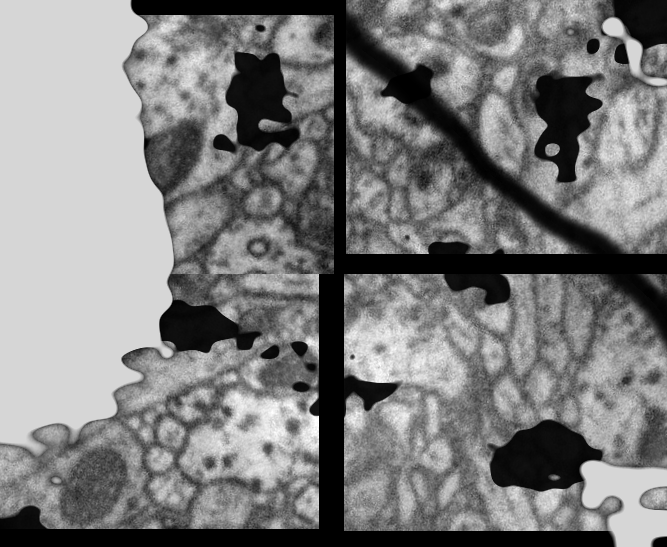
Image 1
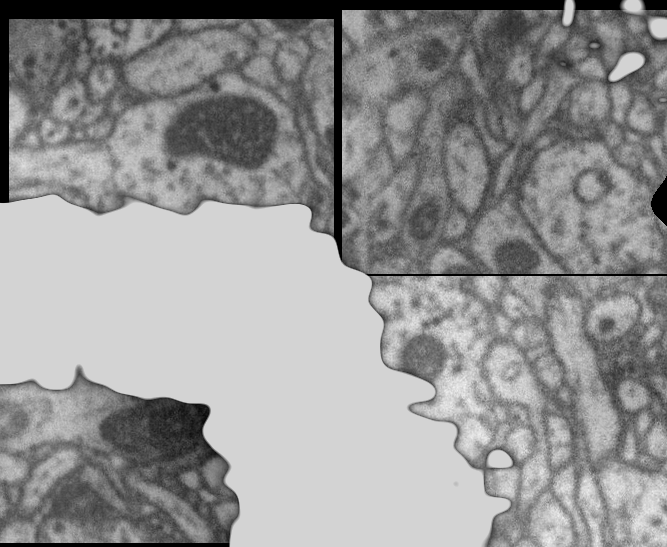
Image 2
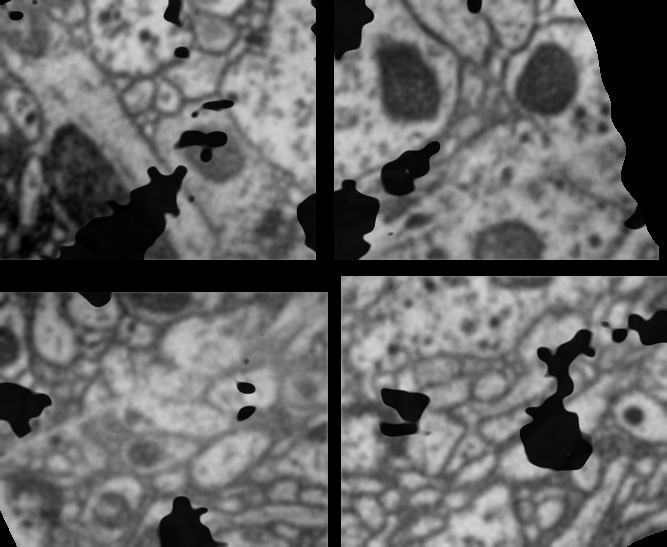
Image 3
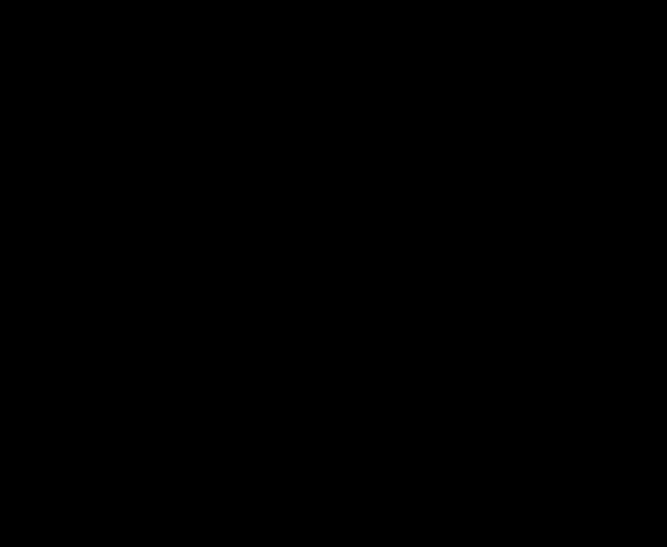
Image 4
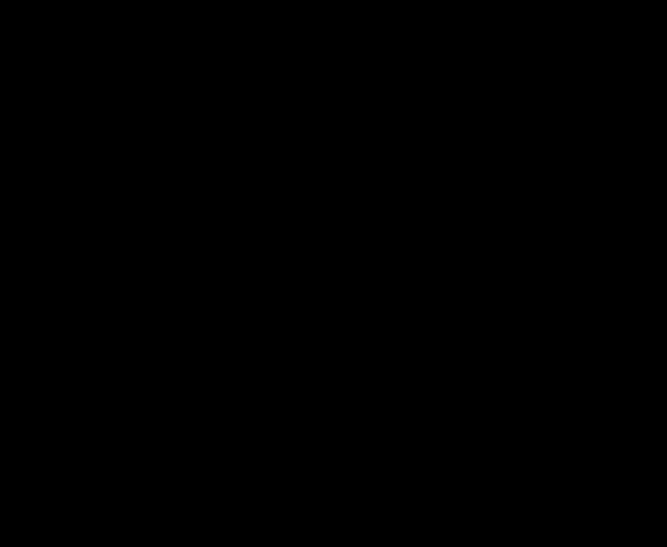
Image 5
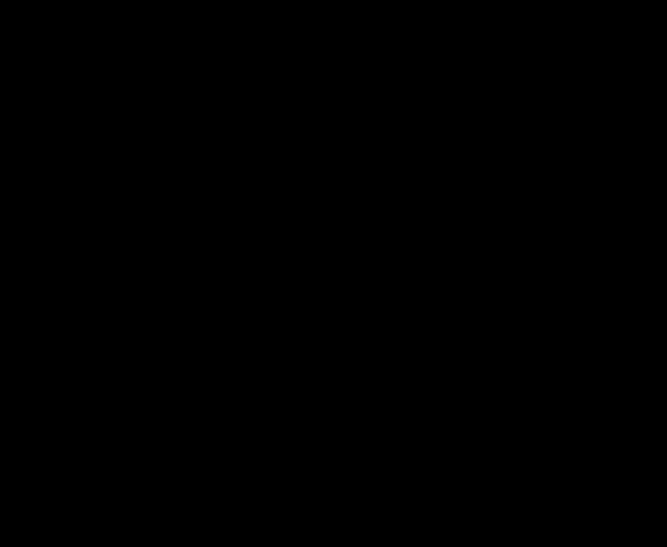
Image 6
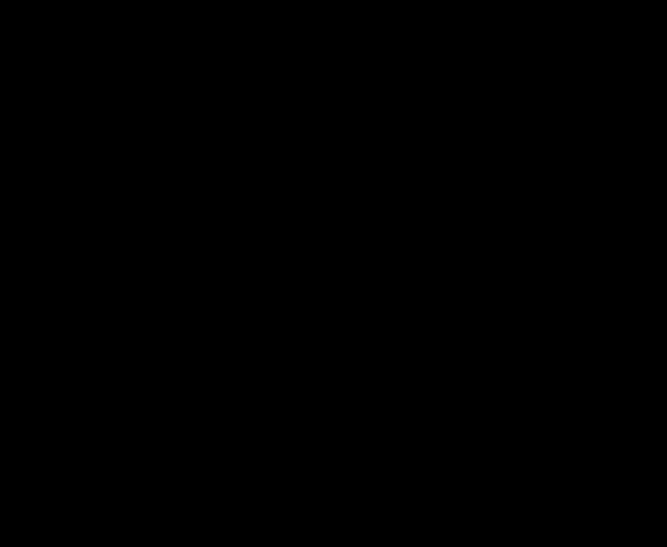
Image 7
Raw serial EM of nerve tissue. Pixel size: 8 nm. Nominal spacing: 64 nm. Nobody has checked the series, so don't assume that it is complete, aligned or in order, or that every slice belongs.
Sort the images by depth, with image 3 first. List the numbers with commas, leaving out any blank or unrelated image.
3, 2, 1

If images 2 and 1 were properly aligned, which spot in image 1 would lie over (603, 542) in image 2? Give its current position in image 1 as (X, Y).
(439, 302)

